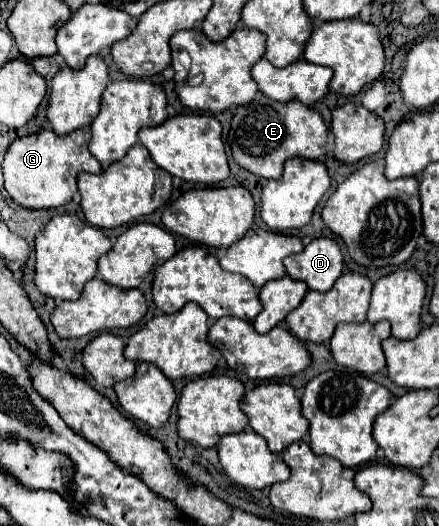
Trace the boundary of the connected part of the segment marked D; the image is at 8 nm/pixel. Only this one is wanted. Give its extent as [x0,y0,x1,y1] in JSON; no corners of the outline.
[285,239,343,291]

